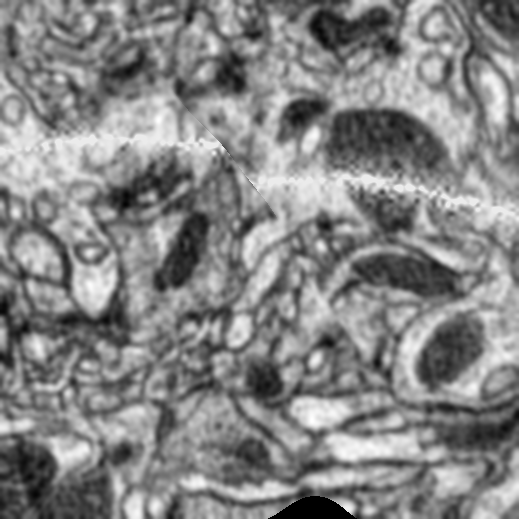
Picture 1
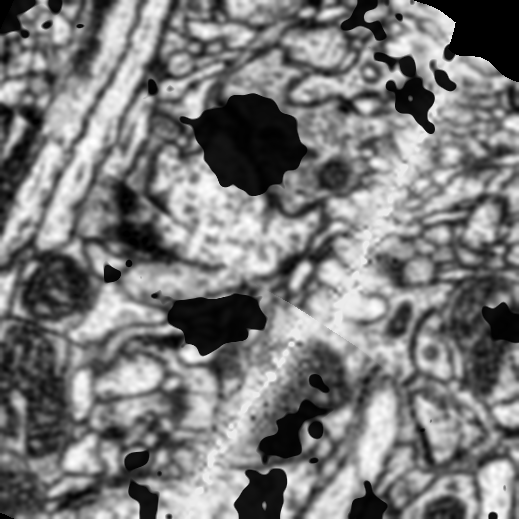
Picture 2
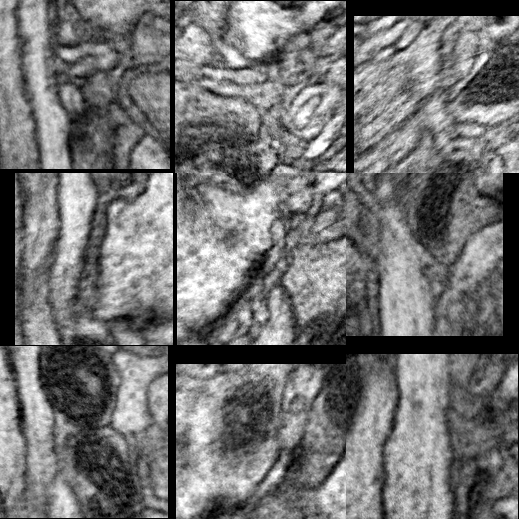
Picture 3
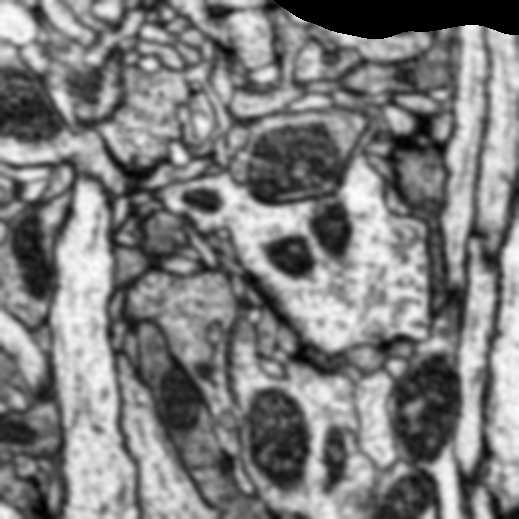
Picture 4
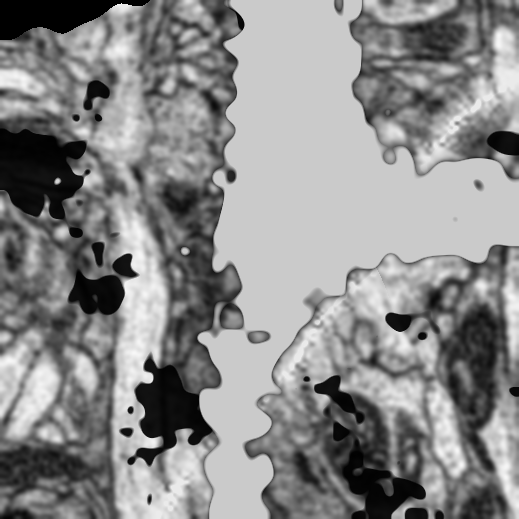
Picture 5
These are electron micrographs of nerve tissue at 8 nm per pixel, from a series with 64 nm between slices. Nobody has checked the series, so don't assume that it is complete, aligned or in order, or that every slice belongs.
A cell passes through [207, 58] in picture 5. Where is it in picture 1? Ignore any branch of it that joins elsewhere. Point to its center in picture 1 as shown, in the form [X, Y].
[37, 79]

